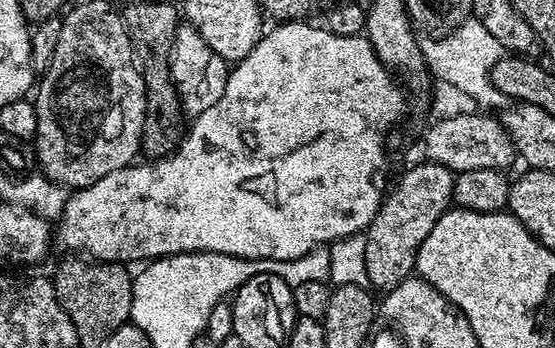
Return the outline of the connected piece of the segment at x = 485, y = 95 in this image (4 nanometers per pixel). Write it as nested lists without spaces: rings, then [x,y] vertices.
[[[467,19],[459,28],[453,32],[447,32],[441,38],[434,38],[431,44],[421,45],[422,58],[425,67],[430,68],[435,81],[448,82],[457,89],[464,90],[470,94],[476,102],[486,110],[498,108],[502,110],[507,107],[508,97],[490,80],[492,66],[501,60],[504,55],[504,47],[488,29],[485,28],[481,19]]]

